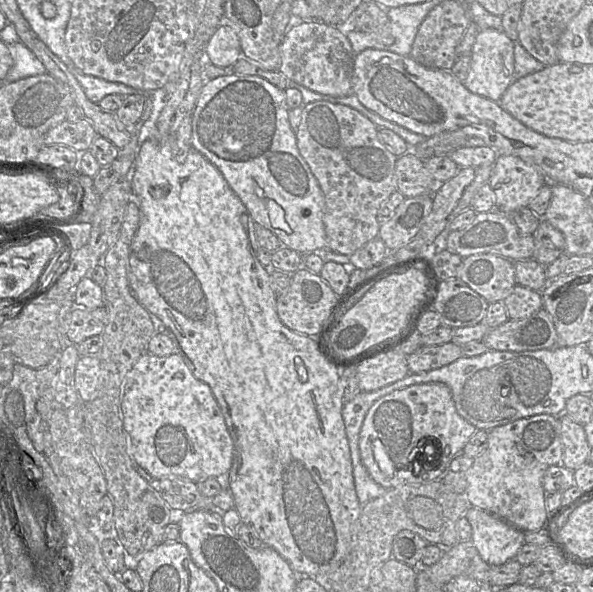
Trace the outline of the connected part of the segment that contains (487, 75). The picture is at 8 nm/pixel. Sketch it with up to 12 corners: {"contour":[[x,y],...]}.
{"contour":[[480,30],[465,87],[499,102],[513,82],[514,42]]}

